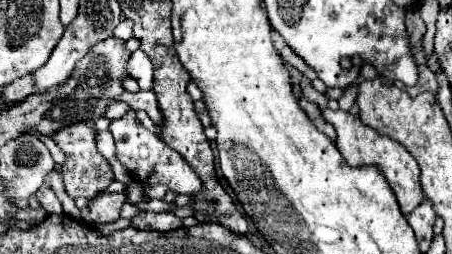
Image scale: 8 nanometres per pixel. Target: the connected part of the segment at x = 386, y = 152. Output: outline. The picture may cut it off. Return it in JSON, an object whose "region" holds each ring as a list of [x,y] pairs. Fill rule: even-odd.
{"region":[[[323,109],[321,113],[335,127],[335,131],[337,131],[337,149],[341,151],[347,165],[351,165],[351,167],[363,167],[363,165],[377,167],[385,175],[389,187],[393,189],[393,193],[397,197],[397,203],[401,207],[401,213],[409,215],[411,211],[415,211],[415,207],[425,199],[425,195],[423,195],[421,183],[419,183],[417,161],[405,151],[405,147],[393,143],[393,139],[385,139],[385,135],[377,135],[377,131],[373,131],[371,127],[365,127],[361,123],[361,119],[357,119],[349,113],[329,111],[329,109]]]}

